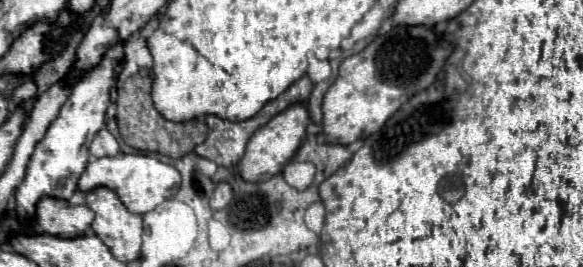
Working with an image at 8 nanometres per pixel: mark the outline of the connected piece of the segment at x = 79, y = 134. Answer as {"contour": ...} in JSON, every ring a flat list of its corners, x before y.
{"contour":[[114,44,102,58,98,66,94,66,90,72,84,72,78,82,72,86,70,98,60,108,60,114,46,130,44,138,36,144,28,168,26,178,18,186,16,192,16,216,28,218,34,216,36,202,42,196,54,196,54,198,70,198,76,190,78,178,82,170,88,164,88,146,94,134,104,128,104,114,110,104,110,90,114,86,114,72,116,66,124,60,124,44]]}

